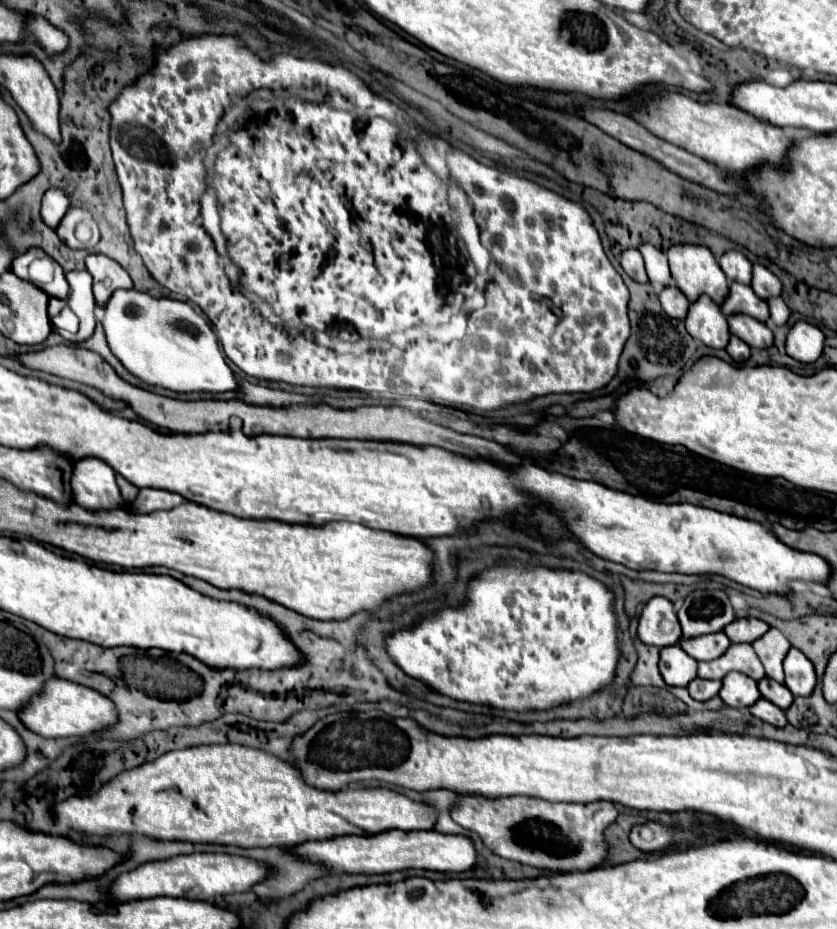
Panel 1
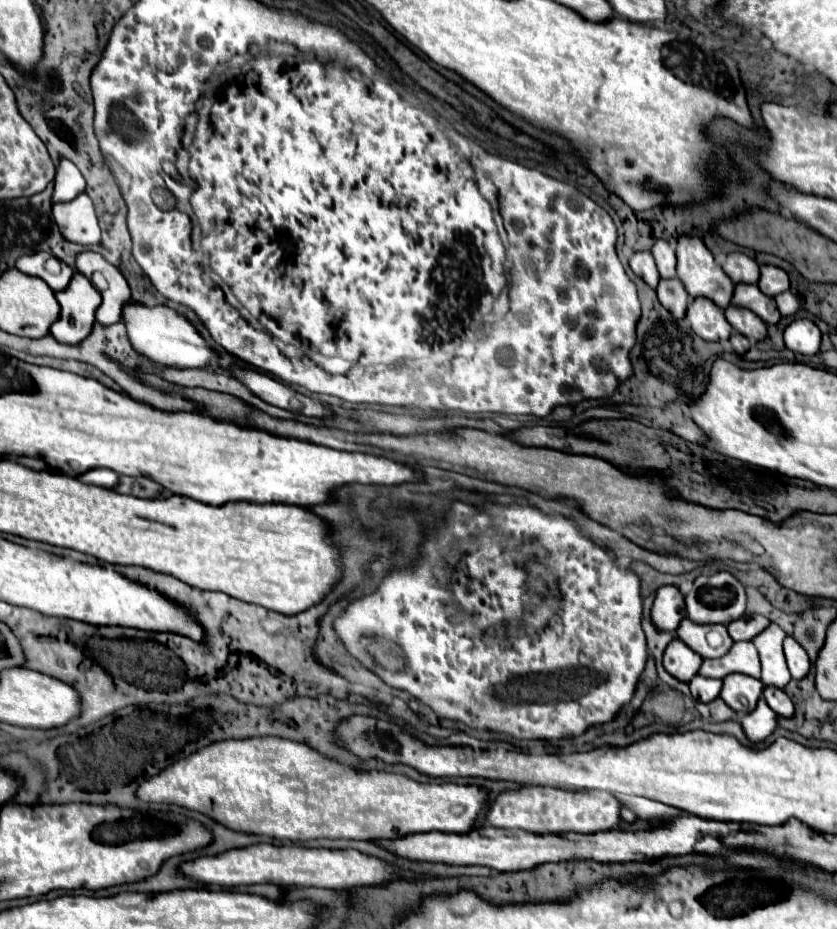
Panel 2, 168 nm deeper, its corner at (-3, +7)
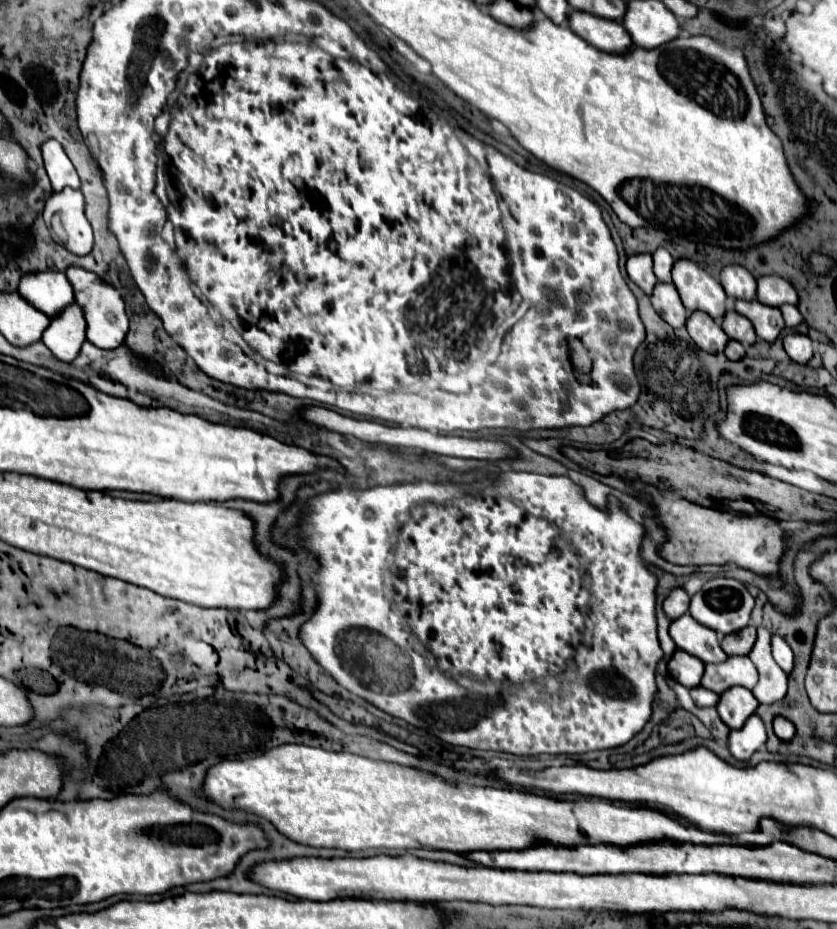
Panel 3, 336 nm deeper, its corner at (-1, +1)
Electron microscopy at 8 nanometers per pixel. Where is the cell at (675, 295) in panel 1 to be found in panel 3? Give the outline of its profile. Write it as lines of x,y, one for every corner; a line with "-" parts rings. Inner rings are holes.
657,282
653,296
651,296
653,308
657,310
657,314
673,328
683,328
685,320
687,320
687,310
679,298
679,292
673,284
663,284

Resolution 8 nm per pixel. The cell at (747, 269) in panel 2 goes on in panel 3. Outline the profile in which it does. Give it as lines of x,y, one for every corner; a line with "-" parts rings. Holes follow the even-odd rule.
729,264
721,270
719,280
721,280
727,296
741,298
741,300
753,300
755,298
757,282
747,268
743,268
739,264

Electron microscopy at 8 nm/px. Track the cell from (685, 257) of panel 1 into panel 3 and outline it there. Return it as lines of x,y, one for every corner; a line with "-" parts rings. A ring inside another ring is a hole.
677,260
673,266
673,284
677,286
687,310
703,310
719,320
725,314
723,286
691,260

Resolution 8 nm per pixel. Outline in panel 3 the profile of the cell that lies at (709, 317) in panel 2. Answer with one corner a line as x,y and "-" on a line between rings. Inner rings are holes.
693,312
687,318
687,332
701,350
711,354
723,352
729,340
723,328
705,312

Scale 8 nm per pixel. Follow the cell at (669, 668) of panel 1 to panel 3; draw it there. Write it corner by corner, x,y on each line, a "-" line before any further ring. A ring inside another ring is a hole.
675,650
669,664
669,676
673,680
677,680
679,684
687,686
687,688
695,688
699,682
701,682
701,676
703,676
703,668
705,664
699,662
699,658
687,654
685,650

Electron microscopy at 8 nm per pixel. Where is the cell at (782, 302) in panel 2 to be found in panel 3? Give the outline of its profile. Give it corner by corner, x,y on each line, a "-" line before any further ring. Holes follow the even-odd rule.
783,304
783,306
779,306
779,310
781,310
781,314
783,314
785,326
789,326
789,328
795,328
795,326
799,326
799,324
803,322
803,316
799,314
797,306
791,306
791,304

